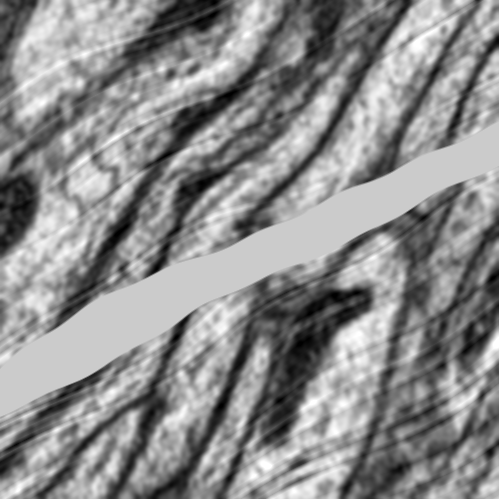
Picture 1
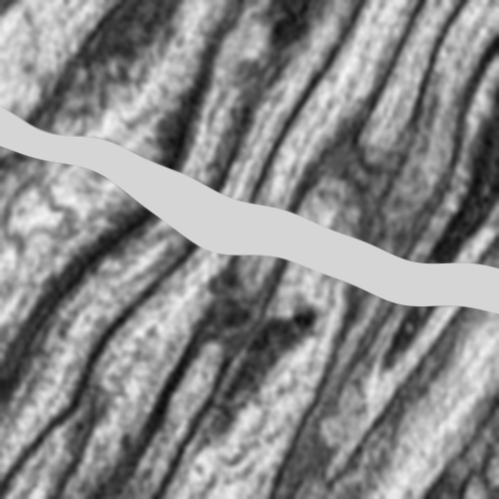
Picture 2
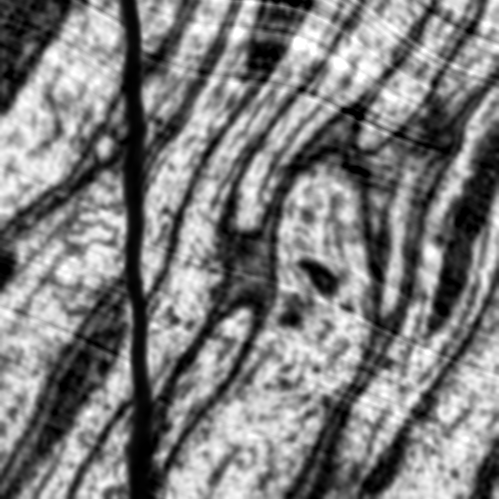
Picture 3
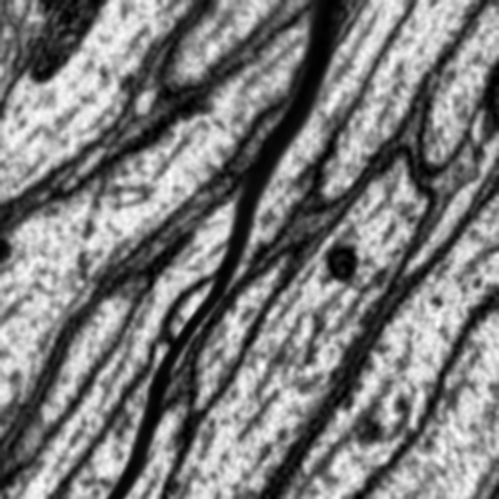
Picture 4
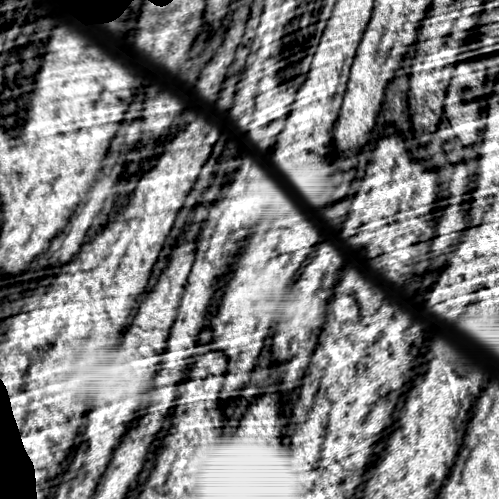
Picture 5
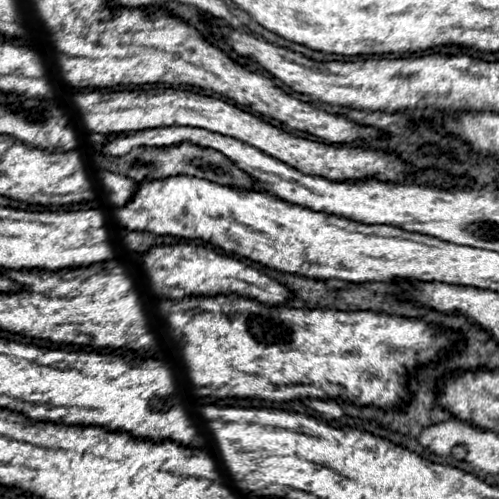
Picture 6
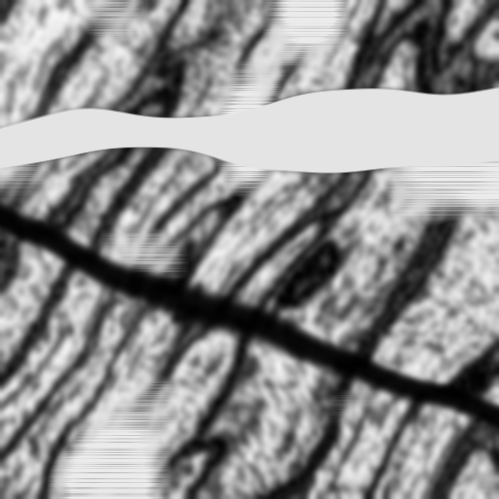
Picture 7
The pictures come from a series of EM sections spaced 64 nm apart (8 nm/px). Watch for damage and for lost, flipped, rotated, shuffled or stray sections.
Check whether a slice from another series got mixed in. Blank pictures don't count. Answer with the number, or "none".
none

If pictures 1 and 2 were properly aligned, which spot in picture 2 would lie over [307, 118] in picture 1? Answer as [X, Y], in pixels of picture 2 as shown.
[272, 106]

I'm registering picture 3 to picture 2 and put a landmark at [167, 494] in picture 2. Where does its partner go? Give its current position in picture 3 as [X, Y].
[171, 482]

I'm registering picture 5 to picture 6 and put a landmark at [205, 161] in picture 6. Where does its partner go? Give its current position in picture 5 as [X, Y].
[222, 267]

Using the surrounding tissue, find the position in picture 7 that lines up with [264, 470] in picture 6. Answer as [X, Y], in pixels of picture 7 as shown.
[452, 348]

